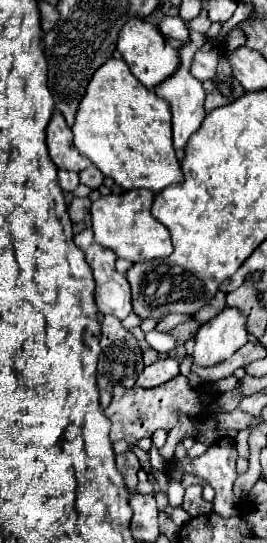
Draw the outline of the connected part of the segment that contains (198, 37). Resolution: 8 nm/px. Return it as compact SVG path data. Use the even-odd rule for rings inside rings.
M191 30L190 32L190 44L184 46L180 50L180 68L176 70L174 76L170 76L168 80L164 80L164 84L156 86L154 92L164 98L168 104L170 104L170 112L172 112L172 134L174 134L174 148L184 148L188 138L200 128L206 112L204 112L204 98L206 98L206 92L202 88L202 82L196 80L192 74L190 74L190 62L192 62L192 56L194 52L198 50L205 42L206 37Z

